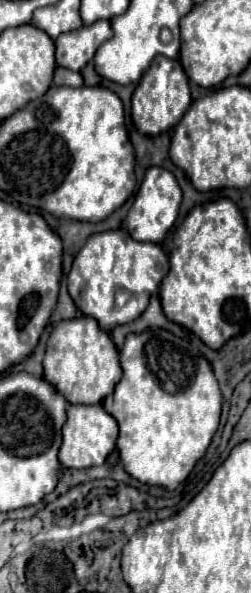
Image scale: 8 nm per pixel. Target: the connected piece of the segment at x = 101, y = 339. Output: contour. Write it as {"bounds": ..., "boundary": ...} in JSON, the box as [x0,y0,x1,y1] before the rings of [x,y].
{"bounds":[43,315,121,403],"boundary":[[[81,315],[61,321],[53,327],[47,341],[43,379],[49,379],[49,383],[53,383],[53,387],[57,387],[57,391],[61,391],[69,403],[101,403],[107,395],[113,393],[115,385],[121,379],[117,347],[113,345],[109,333],[105,333],[91,317]]]}

